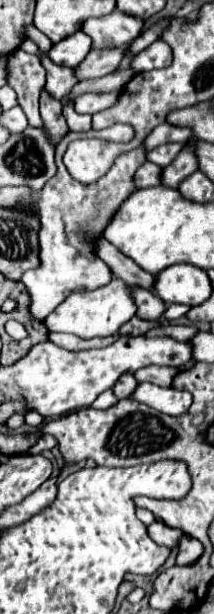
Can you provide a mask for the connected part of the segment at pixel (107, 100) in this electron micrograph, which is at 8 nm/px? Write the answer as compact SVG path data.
M104 92L104 94L82 94L76 98L78 114L94 114L106 110L118 102L120 92Z

